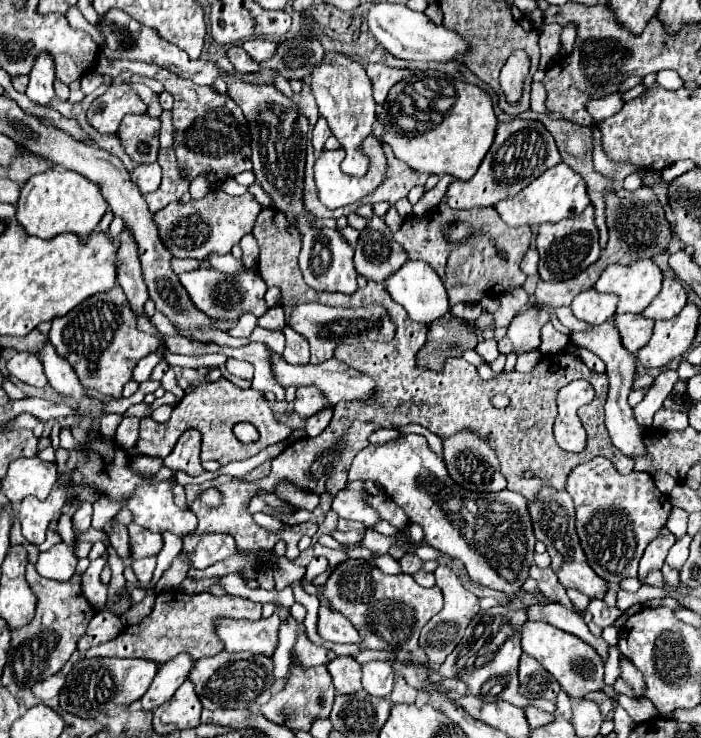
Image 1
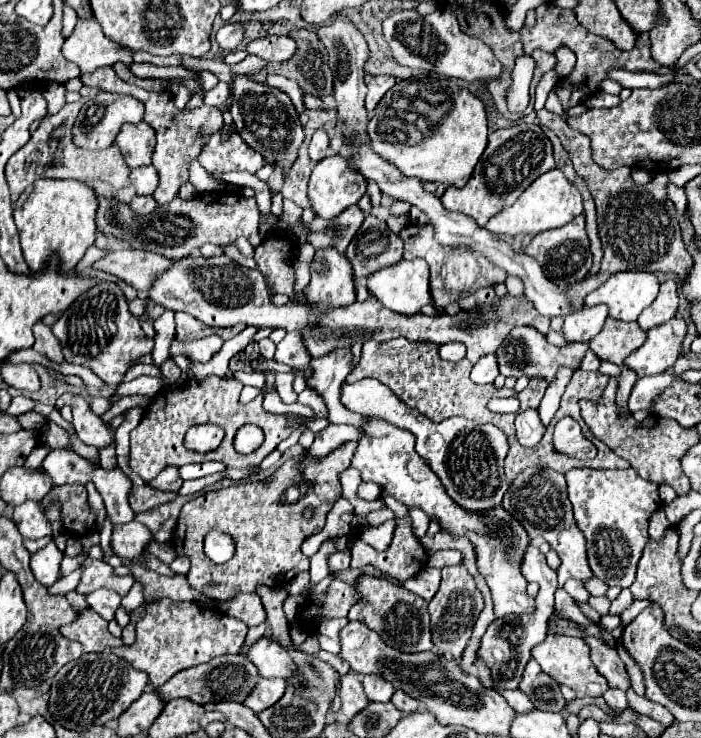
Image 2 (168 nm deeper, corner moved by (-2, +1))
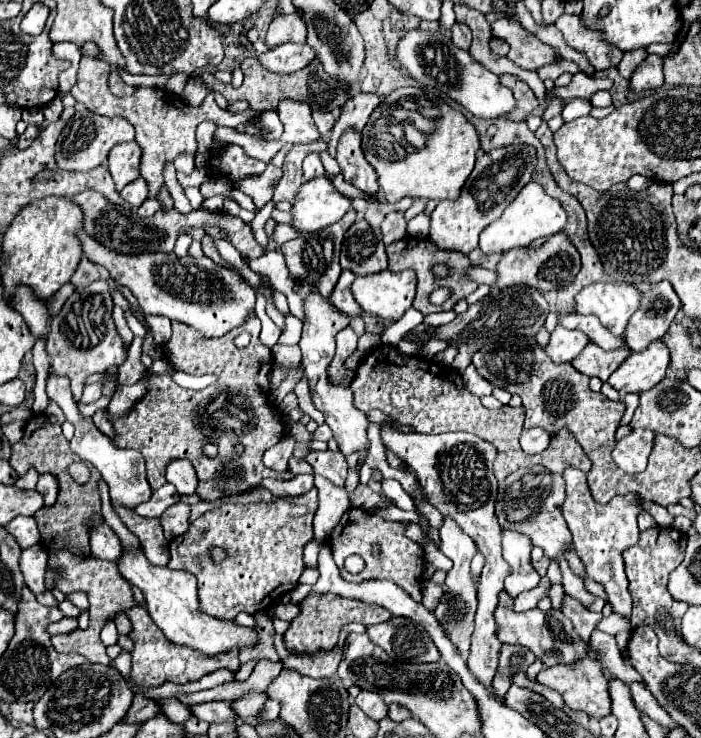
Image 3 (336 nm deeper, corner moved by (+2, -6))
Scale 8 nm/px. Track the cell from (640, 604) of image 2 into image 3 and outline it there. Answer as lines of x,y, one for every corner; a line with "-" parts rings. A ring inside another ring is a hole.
613,613
613,615
609,615
609,617
603,617
603,619
597,623
595,629
603,631
603,633
609,633
609,635
617,635
617,633
623,631
623,629
631,629
631,625
629,625
629,619

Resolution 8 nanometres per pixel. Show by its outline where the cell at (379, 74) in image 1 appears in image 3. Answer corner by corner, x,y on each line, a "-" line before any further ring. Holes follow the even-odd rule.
355,93
341,109
341,117
339,121
335,123
335,127
331,129
331,133
328,140
327,150
331,157
337,155
337,143
343,135
343,131
349,131
349,129
356,129
361,132
367,124
369,115
373,113
373,109
379,105
379,95
375,93

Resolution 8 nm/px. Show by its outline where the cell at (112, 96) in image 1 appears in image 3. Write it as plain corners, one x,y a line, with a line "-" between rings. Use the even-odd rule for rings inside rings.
77,103
75,115
65,123
65,127
57,139
57,151
55,151
57,167
63,171
91,171
107,159
113,145
133,141
133,135
135,135
135,131
127,119
95,115
95,113
87,111
81,103

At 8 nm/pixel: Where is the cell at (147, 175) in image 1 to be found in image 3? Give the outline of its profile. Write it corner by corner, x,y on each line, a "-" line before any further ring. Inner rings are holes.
139,177
135,181
131,181
129,185
125,185
125,189
121,191
121,197
133,205
133,207
139,207
147,197
149,197
149,191
147,191
147,183

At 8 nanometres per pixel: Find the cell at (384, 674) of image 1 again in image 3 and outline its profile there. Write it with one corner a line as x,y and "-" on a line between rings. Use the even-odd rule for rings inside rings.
361,691
355,699
355,705
359,709
363,709
363,713
367,717
371,717
373,721
381,721
383,717
387,717
387,703
381,699
379,693
373,691

